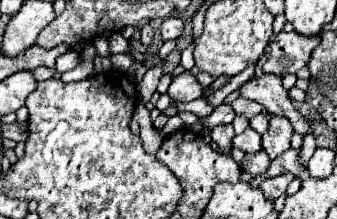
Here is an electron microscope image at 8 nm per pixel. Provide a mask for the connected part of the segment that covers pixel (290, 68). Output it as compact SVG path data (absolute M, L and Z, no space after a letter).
M280 32L270 42L270 56L262 64L264 74L296 74L310 60L312 50L320 44L320 36L300 36L298 32Z

